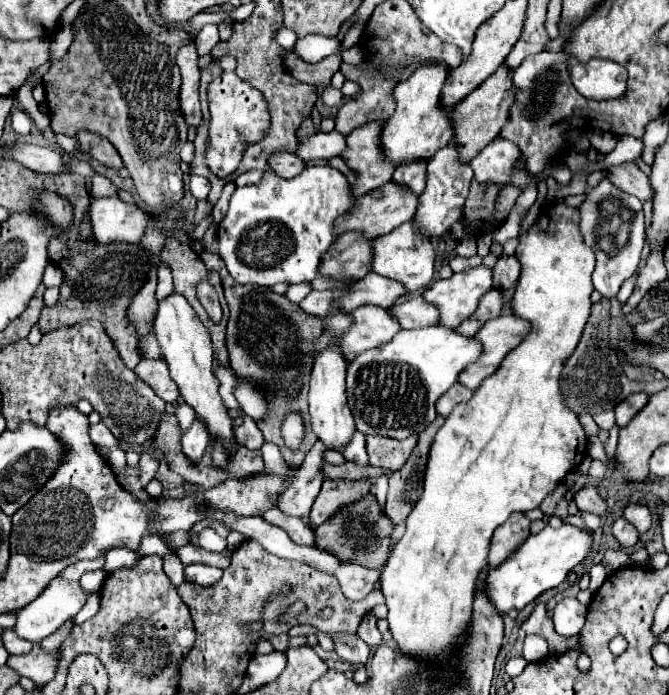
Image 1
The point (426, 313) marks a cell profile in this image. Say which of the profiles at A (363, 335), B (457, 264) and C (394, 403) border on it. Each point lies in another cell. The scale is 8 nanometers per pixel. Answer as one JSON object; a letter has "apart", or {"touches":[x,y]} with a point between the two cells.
{"A":{"touches":[395,318]},"B":"apart","C":{"touches":[419,327]}}

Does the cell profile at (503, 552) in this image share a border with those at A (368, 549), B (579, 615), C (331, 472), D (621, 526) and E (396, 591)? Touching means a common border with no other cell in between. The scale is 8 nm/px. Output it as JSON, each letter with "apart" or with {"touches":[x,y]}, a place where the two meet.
{"A":"apart","B":"apart","C":"apart","D":"apart","E":{"touches":[495,529]}}

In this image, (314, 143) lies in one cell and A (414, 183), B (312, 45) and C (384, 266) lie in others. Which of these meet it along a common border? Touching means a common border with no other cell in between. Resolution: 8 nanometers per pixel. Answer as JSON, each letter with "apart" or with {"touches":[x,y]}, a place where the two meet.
{"A":"apart","B":"apart","C":"apart"}

